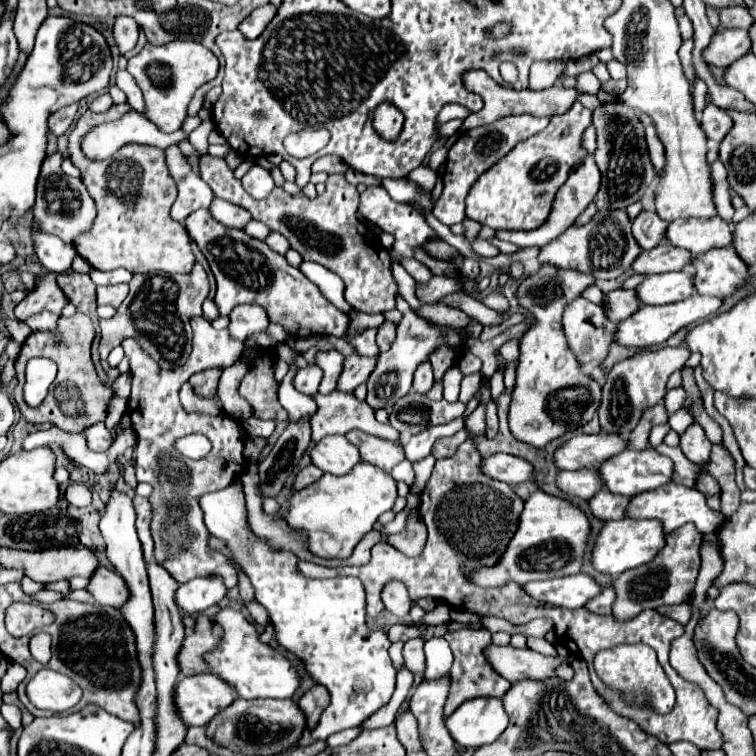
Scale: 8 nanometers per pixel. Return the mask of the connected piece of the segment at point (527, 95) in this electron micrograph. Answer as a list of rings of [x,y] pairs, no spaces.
[[[471,69],[471,71],[465,71],[463,75],[463,83],[469,91],[477,93],[483,97],[485,101],[485,107],[473,115],[469,115],[465,121],[463,121],[463,131],[469,131],[473,127],[481,127],[481,125],[489,125],[501,117],[507,117],[507,115],[519,115],[519,113],[529,113],[529,115],[537,115],[537,117],[553,117],[553,115],[563,115],[565,111],[569,111],[569,107],[573,103],[579,101],[579,95],[581,91],[577,89],[565,89],[563,85],[553,85],[549,89],[543,89],[543,91],[529,91],[529,89],[523,89],[523,91],[513,91],[511,87],[501,87],[497,85],[493,79],[489,79],[489,75],[485,71],[479,71],[479,69]]]

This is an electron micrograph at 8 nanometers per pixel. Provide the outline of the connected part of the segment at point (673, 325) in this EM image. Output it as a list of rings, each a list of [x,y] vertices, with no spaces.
[[[693,295],[693,297],[683,299],[681,303],[673,303],[673,305],[669,303],[669,305],[661,305],[661,307],[639,307],[631,317],[623,319],[617,325],[613,341],[617,341],[623,347],[631,347],[631,349],[645,349],[645,347],[661,345],[671,335],[675,335],[679,329],[707,319],[719,307],[721,307],[721,299],[717,299],[717,297],[703,297],[703,295]]]

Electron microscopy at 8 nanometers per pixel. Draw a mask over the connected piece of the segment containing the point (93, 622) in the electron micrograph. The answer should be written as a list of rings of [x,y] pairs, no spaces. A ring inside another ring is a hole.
[[[55,601],[45,605],[45,609],[55,615],[55,621],[43,627],[43,631],[53,637],[47,669],[71,675],[73,681],[77,681],[83,689],[79,709],[93,703],[111,715],[137,725],[139,715],[133,695],[141,683],[141,669],[137,667],[133,633],[125,619],[119,619],[119,609],[77,601]]]

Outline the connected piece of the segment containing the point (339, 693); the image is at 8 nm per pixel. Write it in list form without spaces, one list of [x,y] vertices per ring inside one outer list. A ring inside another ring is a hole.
[[[241,485],[199,497],[199,507],[209,533],[227,541],[233,557],[251,579],[255,599],[267,609],[277,631],[277,643],[303,661],[311,679],[327,687],[331,695],[331,705],[321,715],[319,725],[313,731],[305,729],[289,751],[311,745],[319,739],[325,741],[331,733],[357,727],[383,707],[395,691],[395,669],[387,653],[387,633],[367,631],[363,583],[357,577],[307,579],[297,573],[297,557],[293,553],[271,551],[263,539],[257,539],[249,531]]]

